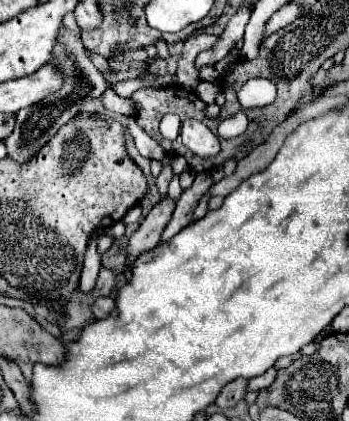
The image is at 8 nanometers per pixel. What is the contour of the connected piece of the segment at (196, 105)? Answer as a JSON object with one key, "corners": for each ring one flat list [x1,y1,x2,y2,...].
{"corners":[[173,84,173,86,163,86,163,88,143,88,143,90,133,92,131,98,133,98,133,102,139,106,139,110,137,110,137,124,139,124,153,140,159,142,159,144,165,148,165,152,169,152,171,156,185,156,185,160,189,162,189,166,193,166,193,160,197,160,197,170,209,170,211,166,223,164,225,160,231,158,229,154,227,154,227,156,225,156,225,154,219,154,217,158,201,160,201,158,195,158,195,154,191,154,191,152,181,144,181,138,169,142,169,140,165,140,165,138,161,136,159,132,159,123,167,112,173,112,173,114,177,114,179,118,205,118,205,116,203,116,203,108,205,108,205,106,203,106,203,102,197,98,195,92,189,92,189,90,185,90,183,86]]}

